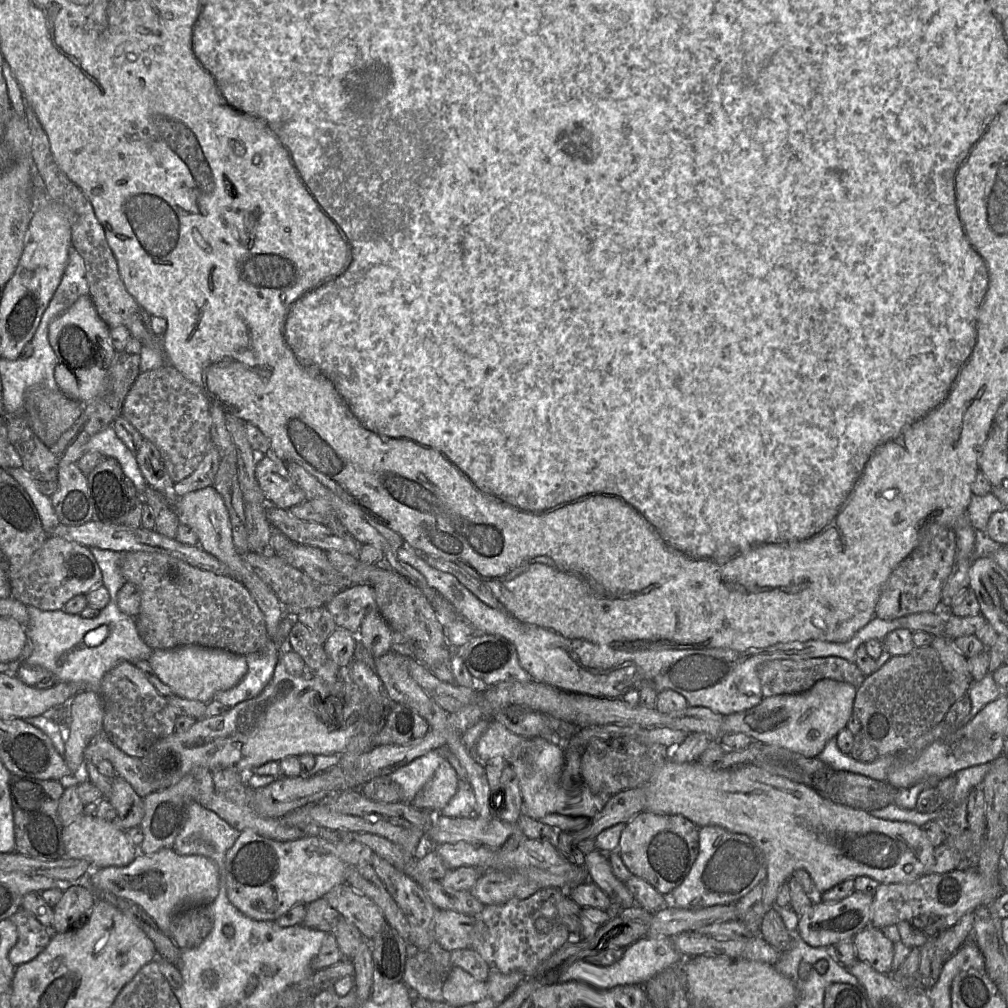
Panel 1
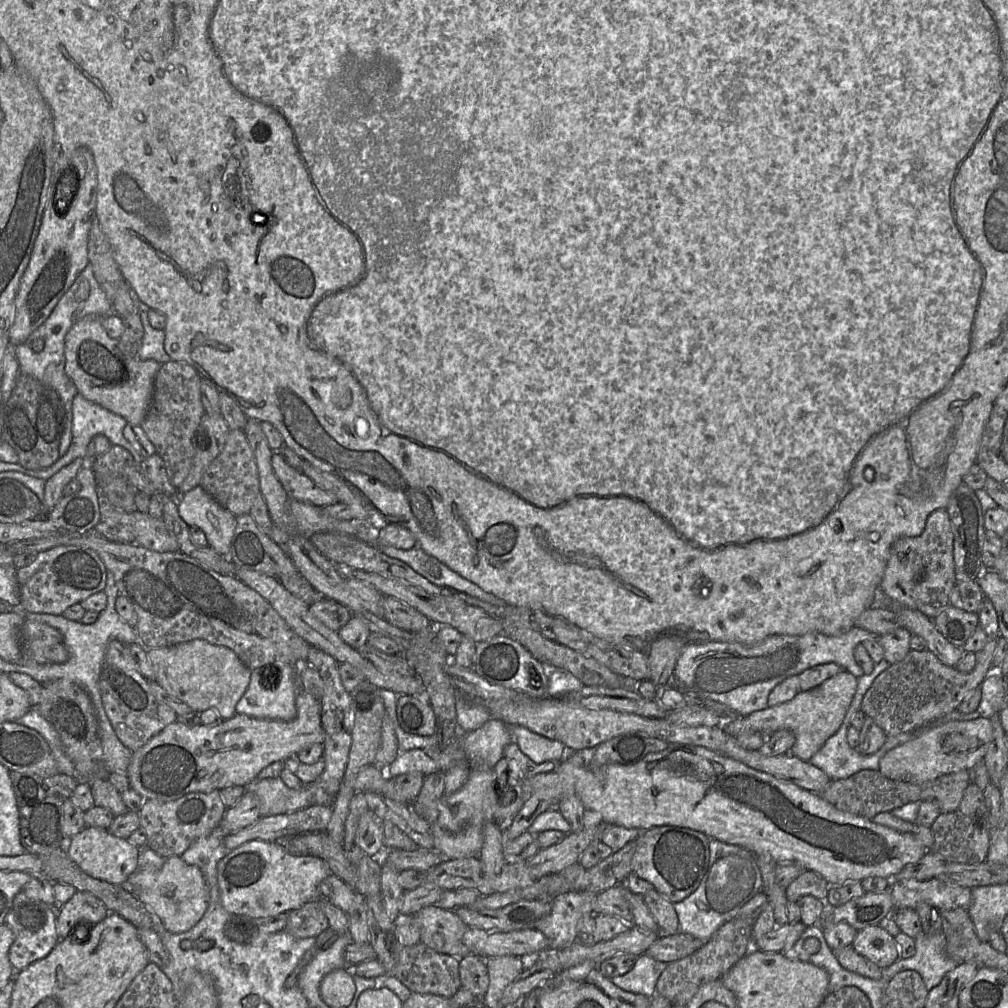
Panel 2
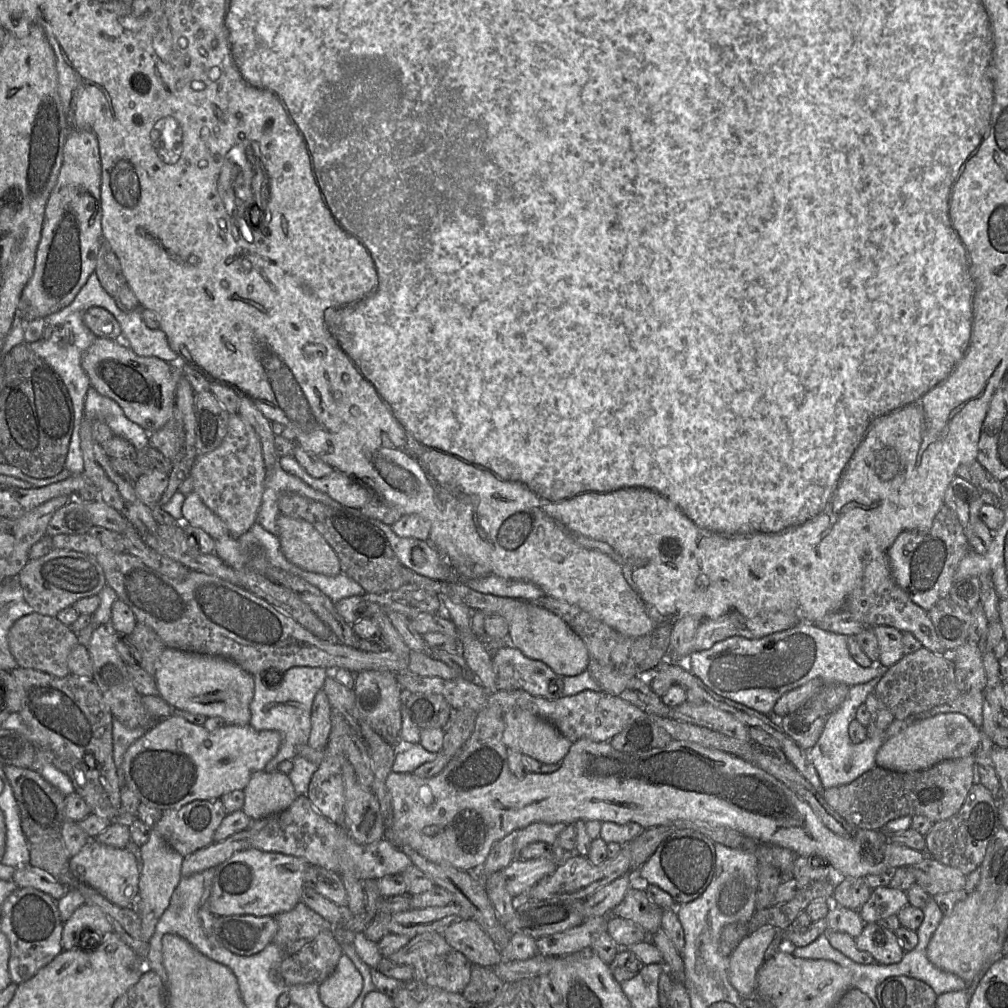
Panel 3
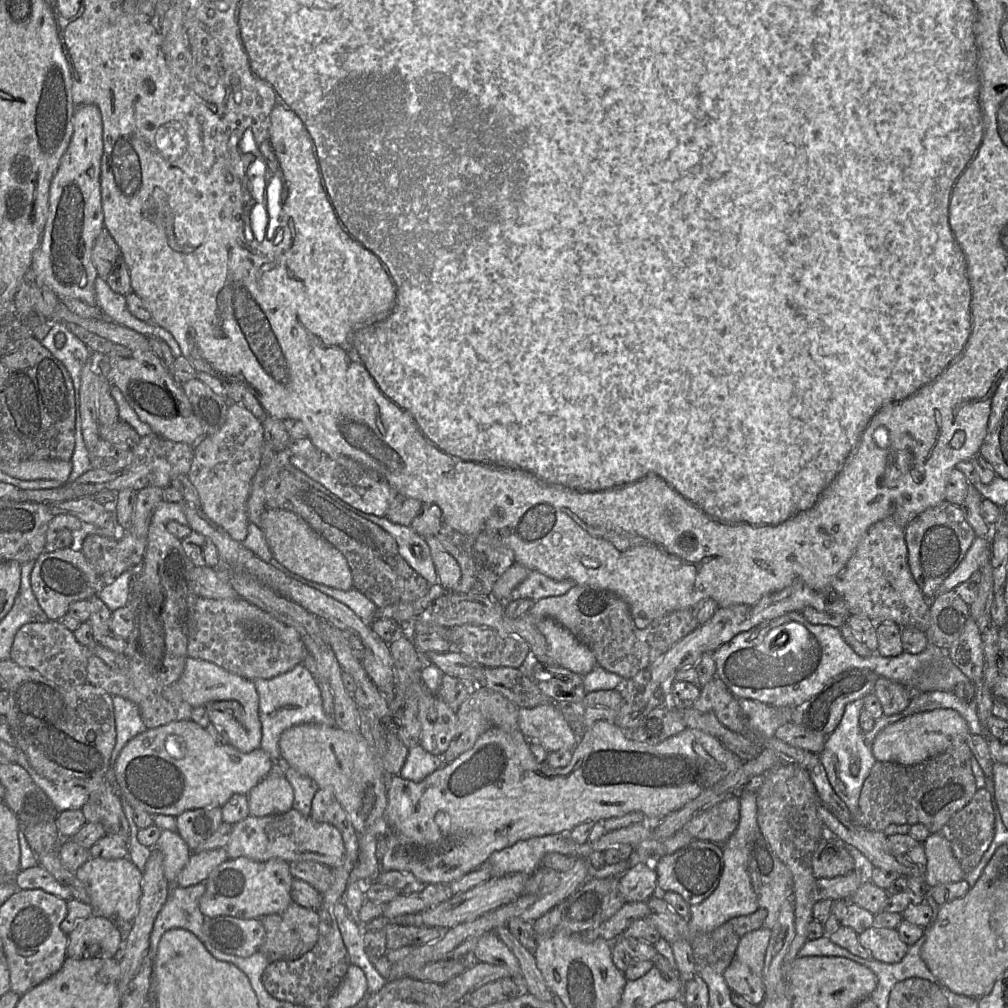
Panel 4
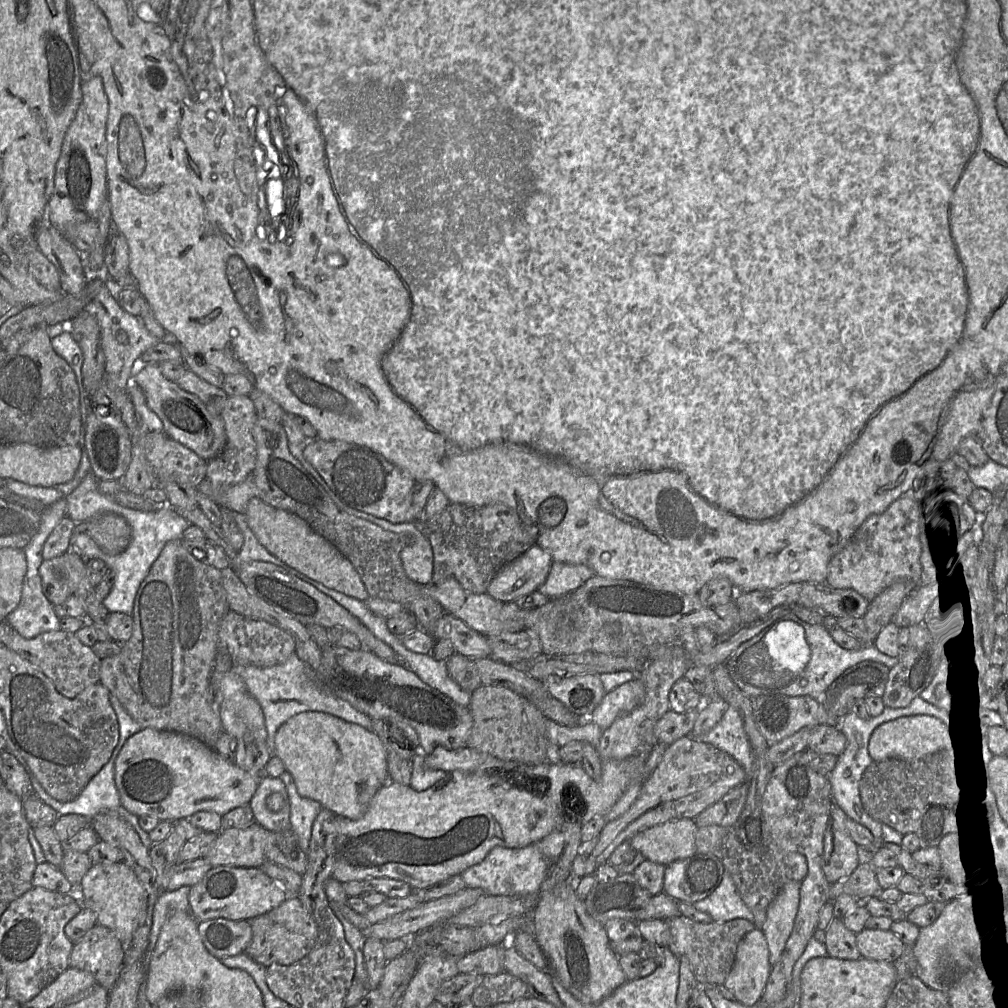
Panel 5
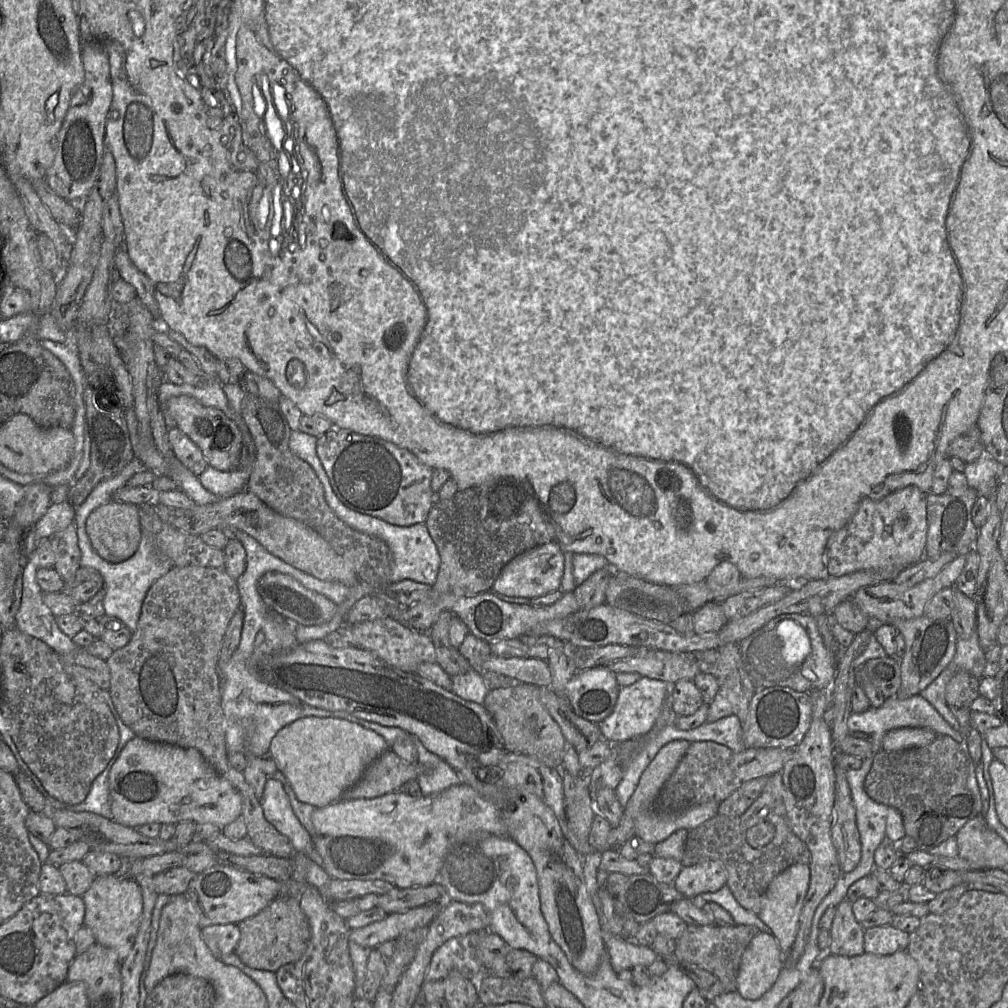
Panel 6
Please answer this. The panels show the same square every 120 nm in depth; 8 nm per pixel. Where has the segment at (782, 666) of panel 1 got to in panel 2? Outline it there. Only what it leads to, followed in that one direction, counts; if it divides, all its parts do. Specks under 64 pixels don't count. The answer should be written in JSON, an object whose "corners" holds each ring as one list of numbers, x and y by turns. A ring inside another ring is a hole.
{"corners":[[831,662,813,666,800,674,790,676,770,692,767,699,768,706,786,702,798,693,815,688,825,680,845,671,844,667]]}

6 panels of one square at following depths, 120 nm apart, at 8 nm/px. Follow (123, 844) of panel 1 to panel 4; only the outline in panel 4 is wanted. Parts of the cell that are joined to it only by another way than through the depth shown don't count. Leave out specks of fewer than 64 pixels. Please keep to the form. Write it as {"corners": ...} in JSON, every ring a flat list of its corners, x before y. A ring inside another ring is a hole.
{"corners":[[90,857,82,866,78,868,75,875,83,883,91,899,90,905,94,910,93,914,113,920,118,928,122,931,125,941,125,934,128,934,131,929,131,923,137,914,139,900,142,895,143,874,141,871,129,858,104,859]]}

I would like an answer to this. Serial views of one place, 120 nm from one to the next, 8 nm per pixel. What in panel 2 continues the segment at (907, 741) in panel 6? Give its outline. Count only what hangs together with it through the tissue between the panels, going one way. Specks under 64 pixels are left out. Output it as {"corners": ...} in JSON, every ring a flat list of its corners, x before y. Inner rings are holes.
{"corners":[[988,718,949,721,888,751,879,762,879,771,889,779,922,783,945,774,972,770,984,759,991,737,992,723]]}

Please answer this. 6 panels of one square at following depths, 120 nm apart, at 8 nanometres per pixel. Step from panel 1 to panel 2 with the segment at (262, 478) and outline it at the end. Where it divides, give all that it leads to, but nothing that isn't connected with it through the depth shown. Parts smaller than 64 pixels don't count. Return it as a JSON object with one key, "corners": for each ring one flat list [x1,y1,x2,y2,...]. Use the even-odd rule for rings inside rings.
{"corners":[[273,452,271,463,289,498,320,507,338,502,335,494,320,488,302,471,290,466,279,452]]}

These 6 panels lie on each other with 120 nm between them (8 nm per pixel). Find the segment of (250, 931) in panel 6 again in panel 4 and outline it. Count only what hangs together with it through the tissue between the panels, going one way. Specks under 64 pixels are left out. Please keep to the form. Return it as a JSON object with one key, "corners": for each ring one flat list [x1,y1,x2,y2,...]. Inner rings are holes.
{"corners":[[291,902,282,912,259,918,265,929,265,939,259,951,270,962,293,961,309,952,316,944,319,934,319,915,316,910]]}

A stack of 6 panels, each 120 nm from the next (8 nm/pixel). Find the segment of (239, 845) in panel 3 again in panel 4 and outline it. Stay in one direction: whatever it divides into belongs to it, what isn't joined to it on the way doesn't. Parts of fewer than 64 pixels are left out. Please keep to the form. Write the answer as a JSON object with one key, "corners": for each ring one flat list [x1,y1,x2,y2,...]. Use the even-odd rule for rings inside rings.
{"corners":[[225,847,191,853,174,886,188,887,204,882,211,871,226,860,228,855]]}

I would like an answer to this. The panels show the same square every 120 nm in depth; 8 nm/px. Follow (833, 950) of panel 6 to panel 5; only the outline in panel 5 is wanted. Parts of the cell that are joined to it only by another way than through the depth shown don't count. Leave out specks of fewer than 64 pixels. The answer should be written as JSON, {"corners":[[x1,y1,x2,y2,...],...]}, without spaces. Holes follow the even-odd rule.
{"corners":[[833,918,826,929,825,946,828,955,847,960,859,959,861,953,856,936,845,926,842,918]]}

